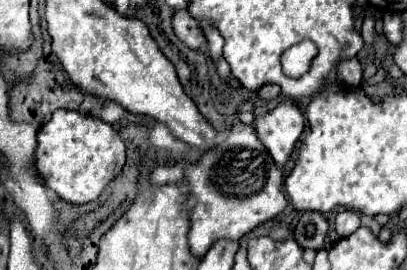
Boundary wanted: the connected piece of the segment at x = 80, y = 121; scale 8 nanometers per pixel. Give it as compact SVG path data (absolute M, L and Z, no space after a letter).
M58 109L40 127L34 167L44 185L50 187L62 201L88 203L98 199L104 187L120 173L124 161L126 161L124 141L110 123L98 117Z

